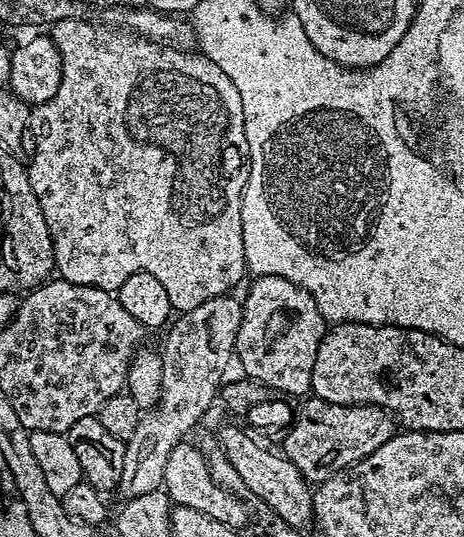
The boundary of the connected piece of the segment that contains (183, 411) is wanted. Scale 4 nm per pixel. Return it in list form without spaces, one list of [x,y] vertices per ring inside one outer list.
[[[230,293],[217,296],[213,300],[205,300],[205,304],[197,304],[197,308],[184,310],[166,327],[162,335],[163,347],[161,347],[161,396],[154,410],[140,413],[139,423],[133,431],[133,436],[123,447],[123,467],[121,468],[121,480],[117,487],[118,493],[123,493],[124,499],[145,496],[145,492],[153,492],[160,489],[165,476],[165,464],[169,460],[169,452],[187,433],[202,420],[211,406],[211,401],[218,399],[221,387],[225,381],[223,373],[227,365],[232,365],[235,352],[237,332],[241,328],[243,319],[243,304],[238,297]]]

